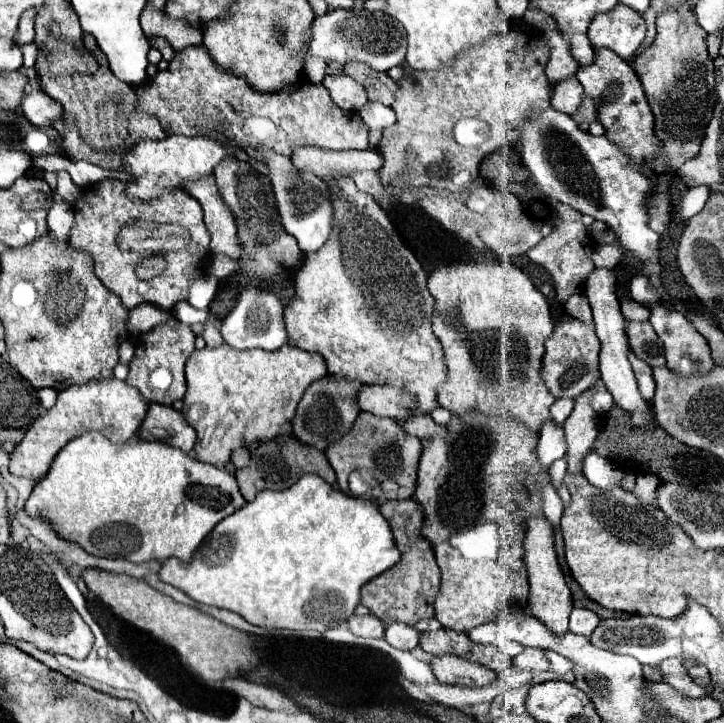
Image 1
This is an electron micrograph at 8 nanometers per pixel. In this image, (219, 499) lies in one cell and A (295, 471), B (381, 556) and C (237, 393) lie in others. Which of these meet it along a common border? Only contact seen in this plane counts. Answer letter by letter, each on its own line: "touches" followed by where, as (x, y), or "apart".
A: touches (239, 488)
B: touches (204, 539)
C: touches (207, 462)

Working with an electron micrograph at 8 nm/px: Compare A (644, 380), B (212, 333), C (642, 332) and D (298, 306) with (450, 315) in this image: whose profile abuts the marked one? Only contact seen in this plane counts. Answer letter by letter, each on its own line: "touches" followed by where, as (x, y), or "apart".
A: apart
B: apart
C: apart
D: touches (436, 337)

